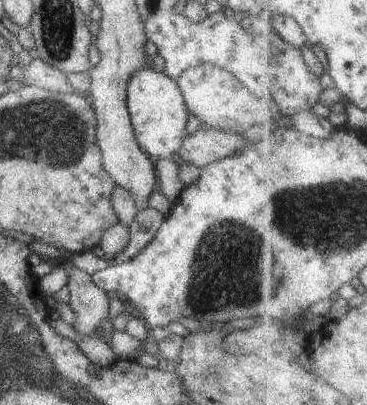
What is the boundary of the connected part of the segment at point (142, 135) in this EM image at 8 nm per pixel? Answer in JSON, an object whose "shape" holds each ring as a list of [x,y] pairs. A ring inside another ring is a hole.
{"shape":[[[149,63],[130,78],[126,105],[136,139],[150,159],[174,157],[188,135],[186,123],[190,113],[176,82],[164,72],[153,69]]]}

